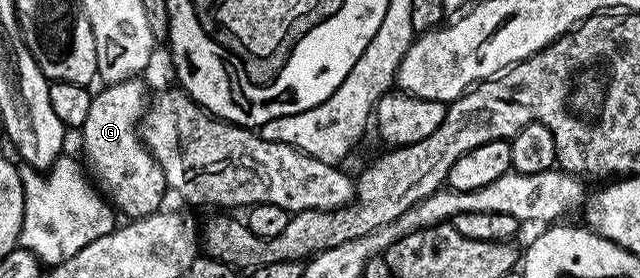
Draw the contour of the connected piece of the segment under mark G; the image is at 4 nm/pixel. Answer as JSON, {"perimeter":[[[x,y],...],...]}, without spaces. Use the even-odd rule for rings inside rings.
{"perimeter":[[[132,77],[96,90],[91,99],[91,108],[87,111],[87,123],[83,123],[79,130],[81,145],[89,160],[88,172],[97,176],[112,208],[118,214],[126,213],[129,219],[158,212],[162,208],[161,200],[167,194],[163,167],[159,167],[156,159],[149,154],[139,132],[142,117],[151,100],[151,92],[143,82],[141,77]]]}

